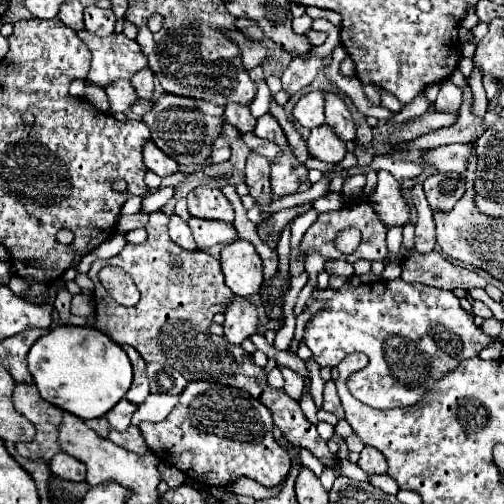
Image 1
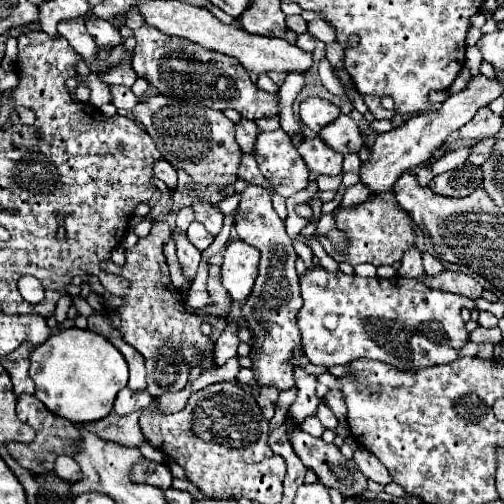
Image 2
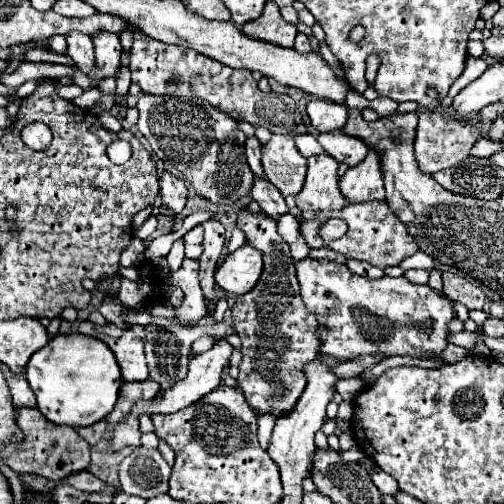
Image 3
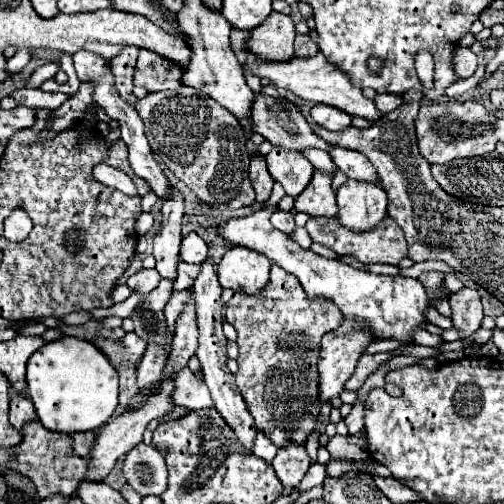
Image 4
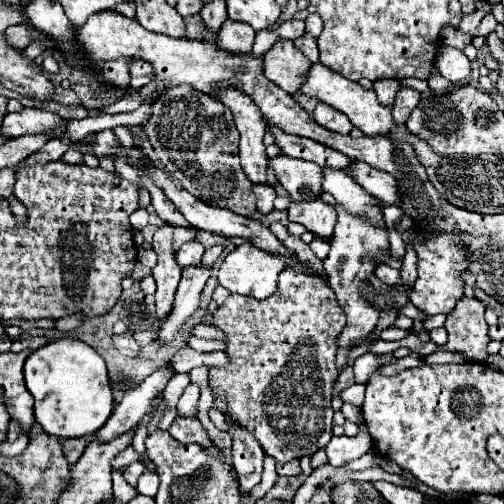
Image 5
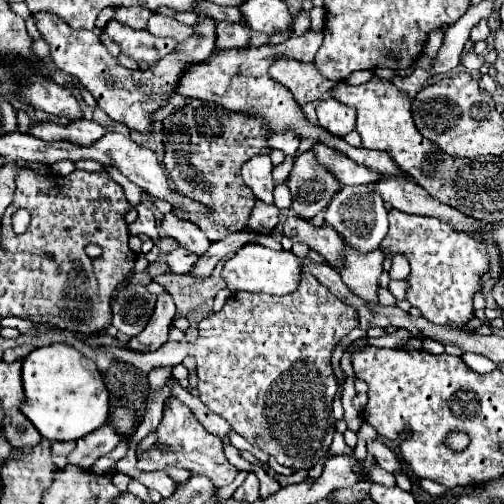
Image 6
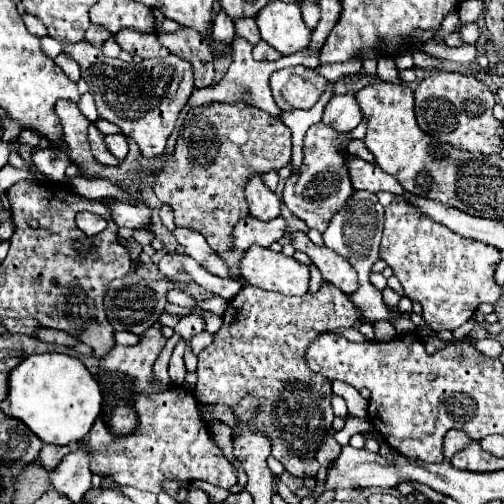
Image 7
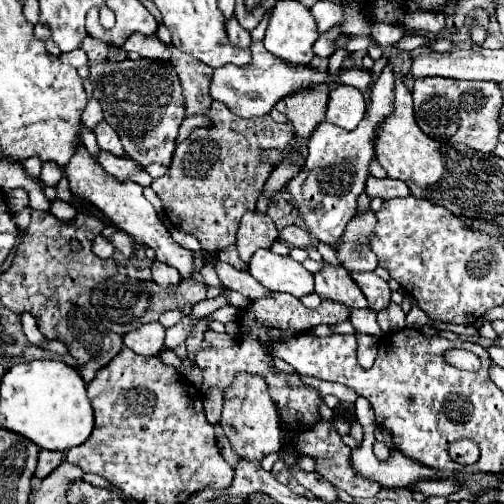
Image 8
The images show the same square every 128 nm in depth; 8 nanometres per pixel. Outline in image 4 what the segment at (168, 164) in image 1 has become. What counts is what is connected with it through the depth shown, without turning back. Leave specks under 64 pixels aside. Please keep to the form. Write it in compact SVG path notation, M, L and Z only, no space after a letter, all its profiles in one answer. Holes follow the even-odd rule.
M174 190L172 200L168 204L162 204L162 226L158 234L154 236L154 258L156 258L156 270L162 278L174 280L176 278L176 266L180 262L180 224L182 224L182 210L184 210L184 198L178 190Z

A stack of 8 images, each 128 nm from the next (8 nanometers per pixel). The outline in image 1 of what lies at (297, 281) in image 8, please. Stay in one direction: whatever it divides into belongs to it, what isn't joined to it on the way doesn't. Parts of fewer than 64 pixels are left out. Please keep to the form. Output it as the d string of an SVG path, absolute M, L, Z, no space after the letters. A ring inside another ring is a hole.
M234 240L220 252L220 264L226 286L236 296L256 294L262 286L262 260L256 248L246 240Z

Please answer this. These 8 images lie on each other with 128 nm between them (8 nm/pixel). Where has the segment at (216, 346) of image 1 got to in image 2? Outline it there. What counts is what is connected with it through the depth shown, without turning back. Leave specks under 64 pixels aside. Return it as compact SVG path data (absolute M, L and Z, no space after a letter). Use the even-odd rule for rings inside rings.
M154 222L154 228L150 232L148 238L142 238L134 248L126 250L126 266L118 268L114 266L110 260L102 262L100 268L108 274L118 274L122 278L126 278L130 282L130 292L126 296L114 296L110 294L100 280L96 280L94 276L88 278L90 288L106 298L106 310L110 312L110 320L114 324L114 328L118 328L124 336L124 340L134 346L144 358L152 358L158 354L158 348L164 344L174 344L174 348L180 348L180 354L184 356L184 362L190 366L192 362L200 360L200 366L204 370L212 368L212 348L214 344L210 342L208 336L204 336L200 332L200 324L202 320L198 316L186 314L184 308L188 308L178 290L174 288L172 280L170 280L170 272L168 272L168 264L166 258L162 254L162 246L168 242L170 238L170 226L166 222ZM210 266L210 278L208 278L208 292L212 296L212 306L204 308L208 314L222 314L230 310L232 298L228 296L228 292L224 292L222 284L220 284L220 266ZM290 426L290 440L292 440L292 446L298 454L298 458L304 462L304 466L308 470L312 470L320 484L324 484L326 488L334 488L338 490L344 498L354 498L354 496L362 496L366 490L368 490L368 478L356 468L356 462L354 460L346 460L338 446L336 444L326 444L324 440L320 438L314 438L310 436L308 432L304 432L302 428L296 428L296 426Z

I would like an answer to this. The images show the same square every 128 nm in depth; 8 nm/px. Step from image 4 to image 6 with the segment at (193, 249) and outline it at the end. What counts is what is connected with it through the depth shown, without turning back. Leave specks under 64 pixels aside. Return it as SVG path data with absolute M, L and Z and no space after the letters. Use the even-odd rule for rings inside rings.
M178 246L176 250L172 250L172 252L166 254L166 264L168 264L168 268L170 268L172 274L188 274L194 268L196 262L198 262L198 256L192 254L192 252L188 252L182 246Z

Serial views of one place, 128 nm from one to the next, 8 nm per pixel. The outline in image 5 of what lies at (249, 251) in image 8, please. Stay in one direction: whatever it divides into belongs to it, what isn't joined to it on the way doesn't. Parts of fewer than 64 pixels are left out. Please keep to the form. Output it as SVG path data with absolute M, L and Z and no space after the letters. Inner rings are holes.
M232 88L232 92L220 92L220 96L216 98L224 102L236 116L236 126L240 132L240 166L244 174L254 184L270 184L266 178L268 156L266 156L266 146L262 142L266 134L266 124L264 120L260 120L256 104L252 104L248 96L240 96L236 88Z

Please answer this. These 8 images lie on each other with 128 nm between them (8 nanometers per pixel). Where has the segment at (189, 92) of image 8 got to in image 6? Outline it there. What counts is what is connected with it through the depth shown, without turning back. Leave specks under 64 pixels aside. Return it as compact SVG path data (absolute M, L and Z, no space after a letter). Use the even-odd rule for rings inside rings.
M156 12L150 16L148 32L154 36L160 36L160 38L174 38L176 42L184 42L186 38L196 34L196 30L192 26L180 24L174 18L168 18L168 16L162 16Z

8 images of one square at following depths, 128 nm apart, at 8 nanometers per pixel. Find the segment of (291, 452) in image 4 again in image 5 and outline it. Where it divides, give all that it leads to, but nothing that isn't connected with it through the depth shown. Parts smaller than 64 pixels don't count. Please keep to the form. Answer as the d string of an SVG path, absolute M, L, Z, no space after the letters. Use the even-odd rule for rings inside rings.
M292 460L288 464L276 464L276 472L280 476L298 476L300 474L300 462L298 460Z

